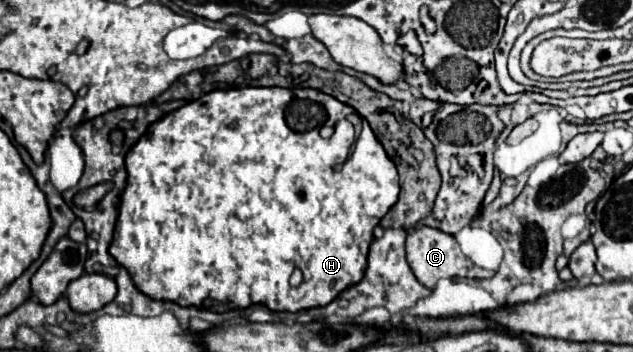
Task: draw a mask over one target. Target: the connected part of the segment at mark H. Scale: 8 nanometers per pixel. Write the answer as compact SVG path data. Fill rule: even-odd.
M239 88L239 90L213 90L199 100L193 100L179 110L163 116L139 138L139 142L127 152L127 186L121 196L119 218L115 226L115 236L109 248L109 254L131 274L135 286L155 298L169 300L179 306L195 306L211 312L227 310L245 310L253 304L263 304L271 312L301 312L317 306L327 306L333 302L345 288L357 284L363 278L367 266L367 252L373 240L373 228L389 212L389 208L399 200L399 176L395 164L385 154L381 142L375 138L367 120L359 116L351 106L341 104L329 94L311 88ZM331 126L335 132L331 138L321 138L319 128ZM205 266L203 280L193 286L193 268ZM299 268L303 272L303 282L293 288L289 286L291 272Z

